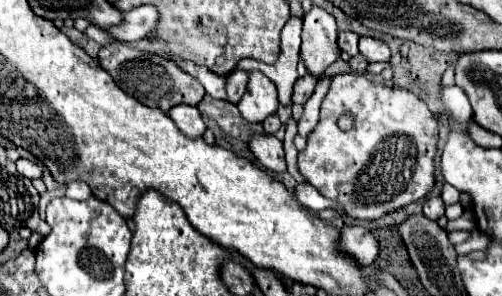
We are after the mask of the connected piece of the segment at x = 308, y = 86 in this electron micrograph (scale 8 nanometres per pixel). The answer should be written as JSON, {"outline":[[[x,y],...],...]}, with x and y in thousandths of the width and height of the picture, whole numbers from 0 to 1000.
{"outline":[[[614,253],[598,260],[598,267],[586,280],[582,348],[598,348],[598,355],[606,355],[606,348],[618,334],[618,321],[625,314],[625,294],[629,294],[629,274],[625,274],[625,267],[618,267]]]}

